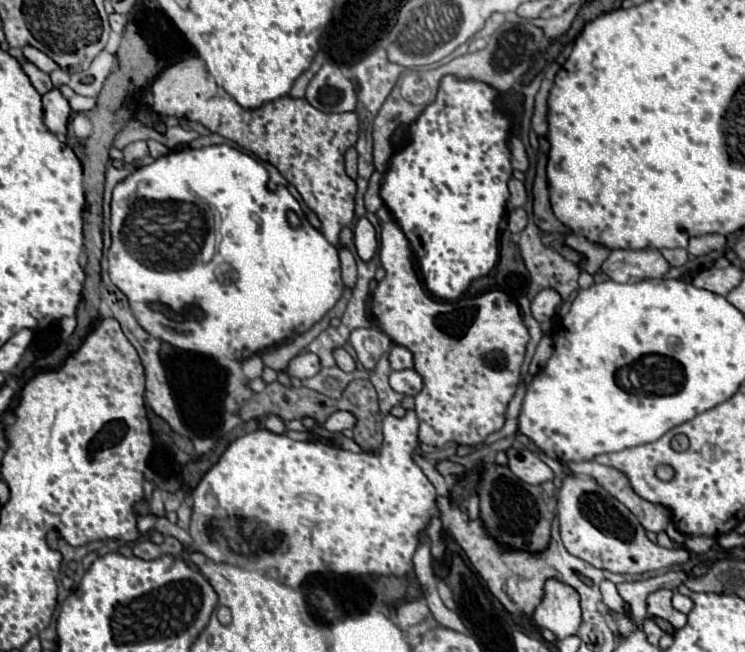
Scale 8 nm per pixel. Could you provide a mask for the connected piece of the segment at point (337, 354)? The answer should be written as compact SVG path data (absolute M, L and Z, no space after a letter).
M344 348L334 350L334 358L336 358L336 364L338 364L340 370L344 370L344 372L354 372L354 370L356 370L354 358L352 358Z

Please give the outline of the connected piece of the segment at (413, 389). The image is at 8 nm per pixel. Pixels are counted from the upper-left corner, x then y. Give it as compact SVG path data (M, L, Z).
M400 370L390 374L390 386L400 394L416 396L422 390L422 378L416 374L416 370Z

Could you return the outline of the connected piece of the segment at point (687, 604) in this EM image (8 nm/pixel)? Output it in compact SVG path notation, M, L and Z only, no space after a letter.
M674 592L674 598L672 598L672 606L684 614L688 614L692 608L694 608L694 600L690 596L684 596L680 592Z

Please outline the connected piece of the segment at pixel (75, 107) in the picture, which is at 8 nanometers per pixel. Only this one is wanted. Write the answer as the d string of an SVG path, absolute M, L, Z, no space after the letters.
M62 86L60 90L62 90L62 94L66 96L72 112L88 112L88 110L92 110L92 98L78 96L78 94L72 92L72 90L64 90L64 86Z

